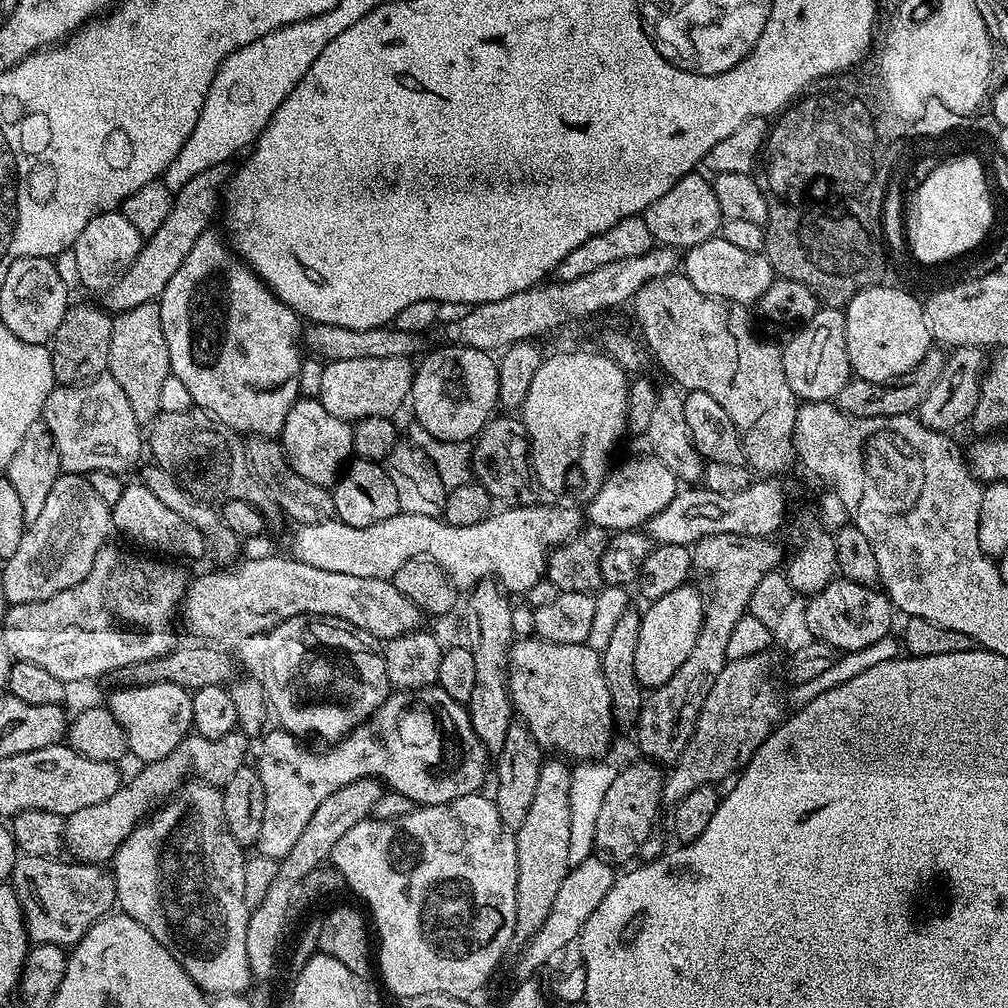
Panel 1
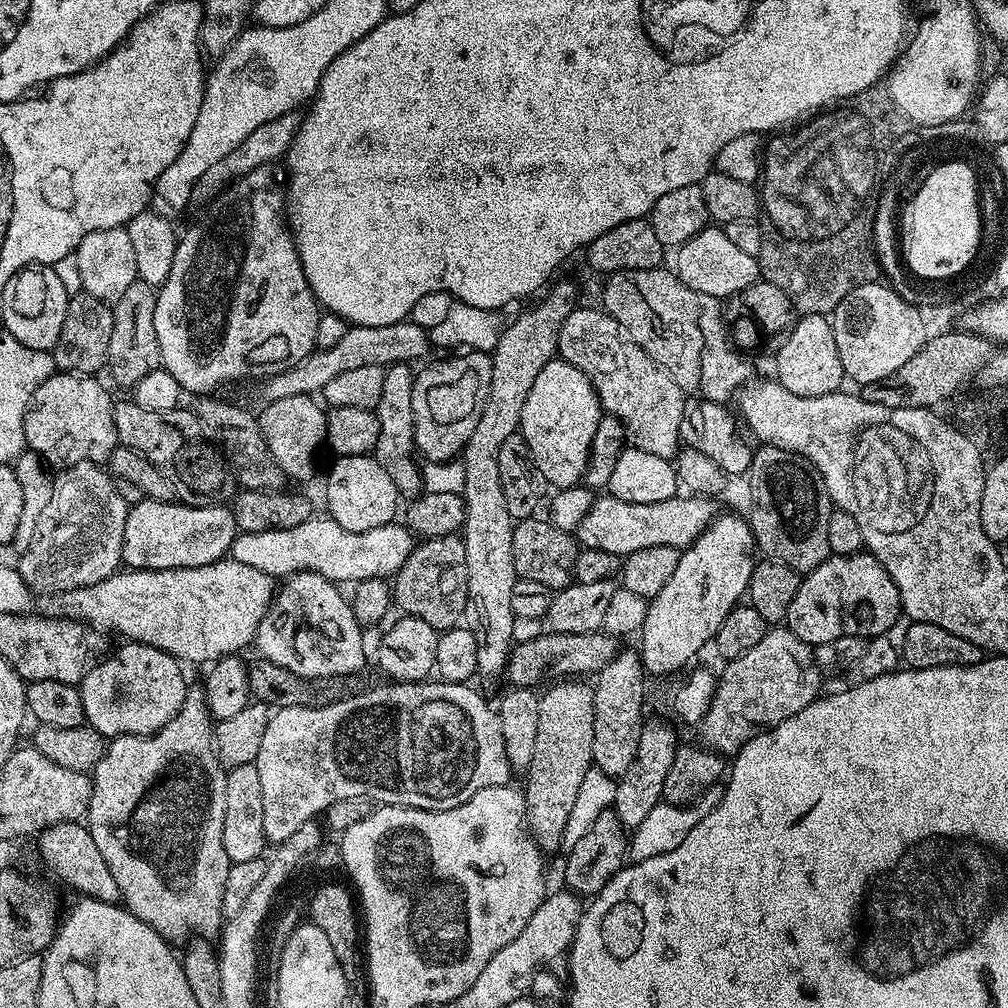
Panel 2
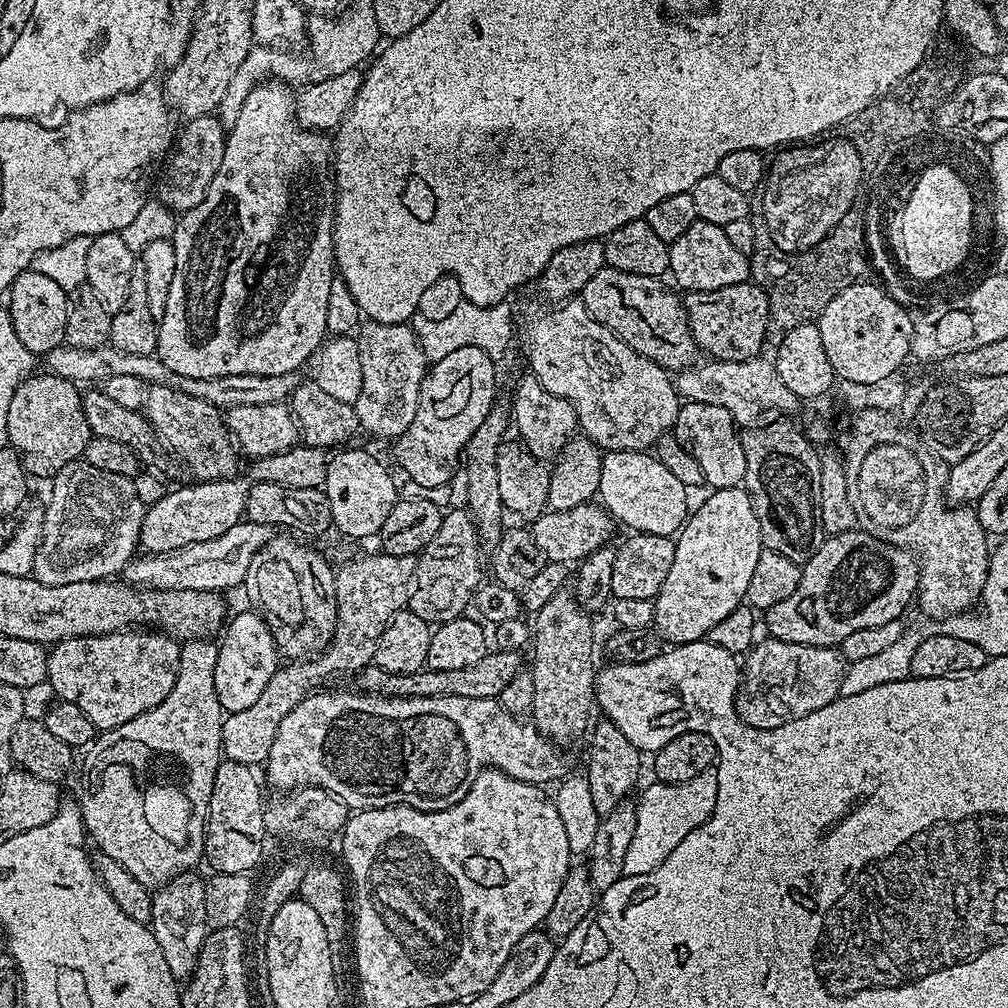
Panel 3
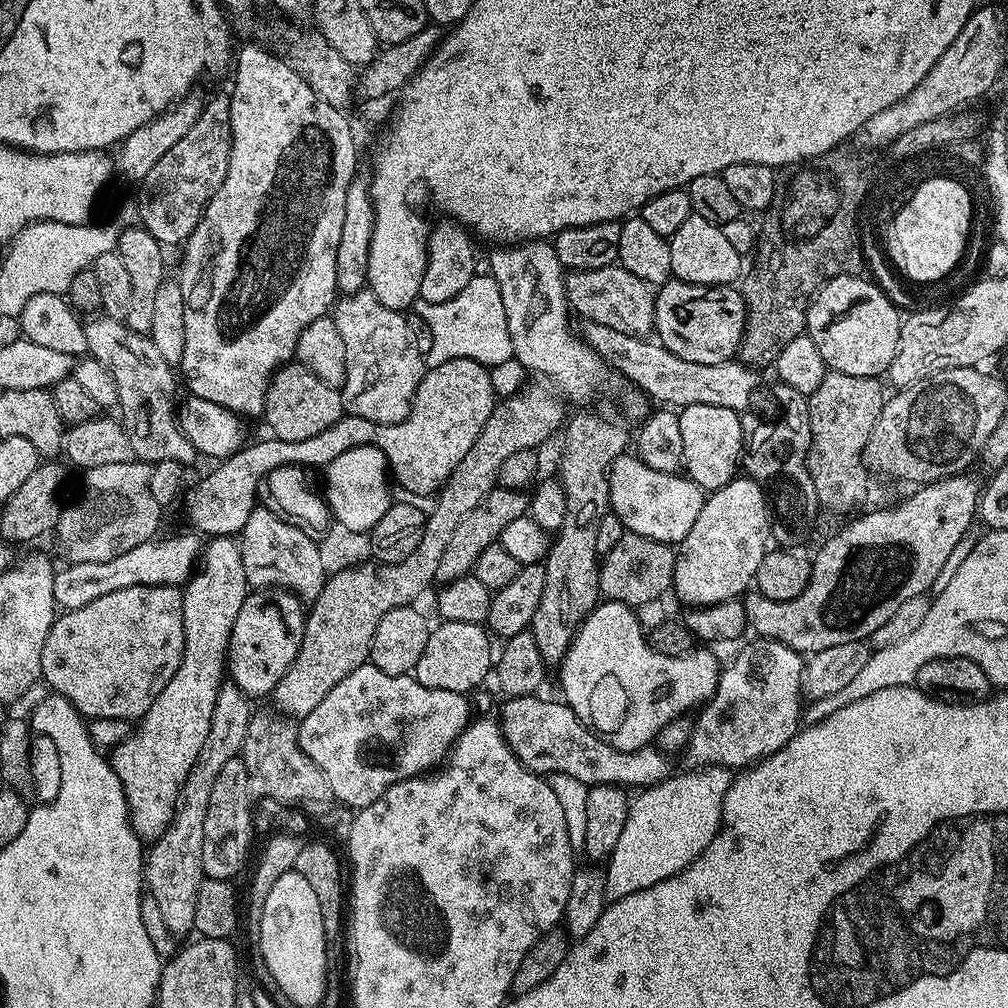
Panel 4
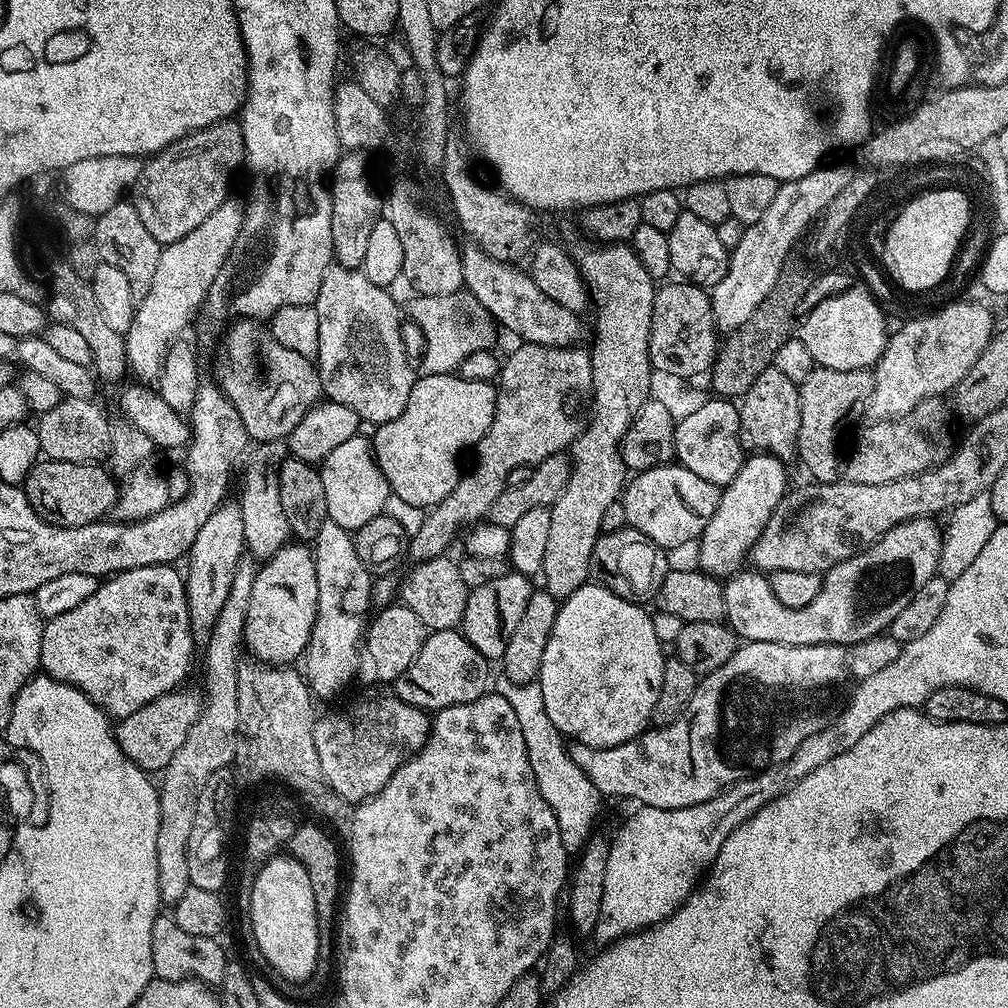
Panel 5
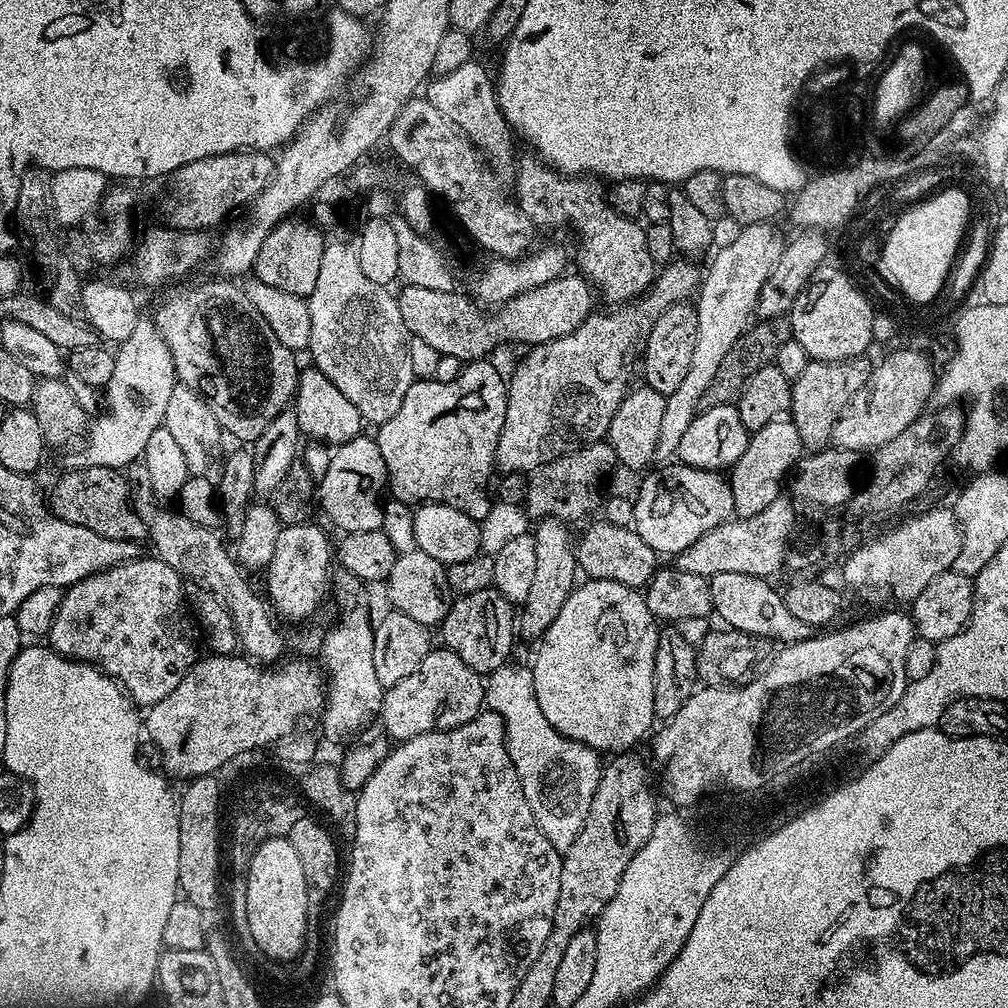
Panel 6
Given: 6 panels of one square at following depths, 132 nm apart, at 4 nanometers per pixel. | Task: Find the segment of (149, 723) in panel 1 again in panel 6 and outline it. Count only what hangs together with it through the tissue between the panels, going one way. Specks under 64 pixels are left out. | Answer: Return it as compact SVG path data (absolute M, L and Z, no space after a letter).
M159 558L144 559L126 560L123 564L86 576L77 584L69 584L60 597L60 605L46 637L47 643L61 656L85 660L107 672L137 706L151 706L166 698L194 663L192 628L188 625L190 608L186 596L184 600L185 581L179 572L166 566L166 562Z

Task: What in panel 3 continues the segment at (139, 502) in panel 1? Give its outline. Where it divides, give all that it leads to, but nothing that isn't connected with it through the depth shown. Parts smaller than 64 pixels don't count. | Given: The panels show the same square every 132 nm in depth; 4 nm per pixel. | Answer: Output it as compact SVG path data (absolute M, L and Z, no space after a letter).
M240 479L201 480L191 482L185 488L173 487L162 498L162 502L147 505L139 547L153 556L165 556L167 552L182 546L190 546L194 542L210 542L210 538L226 534L226 530L241 523L244 516L249 481Z

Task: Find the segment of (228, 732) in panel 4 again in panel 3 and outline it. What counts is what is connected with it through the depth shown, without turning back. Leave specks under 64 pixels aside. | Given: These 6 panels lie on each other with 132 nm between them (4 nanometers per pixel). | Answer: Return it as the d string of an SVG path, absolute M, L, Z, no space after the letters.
M195 871L181 872L173 880L167 880L152 892L151 930L154 942L162 950L162 958L166 958L166 966L170 966L170 974L178 982L187 982L194 974L198 954L202 950L202 942L206 942L210 931L206 922L206 894L204 880L196 877Z

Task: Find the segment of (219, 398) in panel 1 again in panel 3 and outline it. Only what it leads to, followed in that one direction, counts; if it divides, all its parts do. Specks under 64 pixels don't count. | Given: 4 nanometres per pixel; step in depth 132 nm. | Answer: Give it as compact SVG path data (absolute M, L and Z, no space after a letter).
M261 82L256 85L250 94L246 94L246 102L242 102L242 110L238 118L233 122L226 132L227 140L225 142L225 153L222 154L222 164L218 166L217 173L214 174L213 181L210 182L206 196L198 206L194 206L188 212L183 213L177 219L176 232L172 236L171 242L174 246L174 282L170 282L170 295L166 298L166 310L158 317L158 342L156 343L155 355L174 374L185 376L186 378L214 378L215 376L229 376L230 374L266 374L267 376L277 376L287 372L296 372L304 363L311 361L320 351L320 345L326 339L326 298L330 294L330 286L334 279L334 249L332 246L332 227L336 224L336 182L334 179L334 144L325 133L310 132L307 128L301 126L296 120L296 102L294 92L289 85L283 82Z

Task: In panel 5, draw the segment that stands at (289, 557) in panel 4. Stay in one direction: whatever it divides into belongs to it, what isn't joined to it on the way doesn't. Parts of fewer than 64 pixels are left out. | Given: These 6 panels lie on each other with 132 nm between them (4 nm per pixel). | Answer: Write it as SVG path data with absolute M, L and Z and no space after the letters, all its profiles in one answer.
M266 440L259 445L256 453L251 453L252 461L248 464L248 469L244 472L244 494L238 498L240 509L242 510L242 530L244 531L244 542L247 551L251 553L257 561L270 560L272 556L278 554L285 544L289 543L292 536L292 527L286 522L286 514L282 510L282 498L278 498L278 474L280 473L280 463L289 459L287 443L284 440Z

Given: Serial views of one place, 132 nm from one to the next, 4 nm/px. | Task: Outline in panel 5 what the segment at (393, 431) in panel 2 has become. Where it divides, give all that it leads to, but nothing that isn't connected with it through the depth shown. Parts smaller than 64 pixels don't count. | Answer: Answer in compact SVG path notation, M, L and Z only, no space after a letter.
M333 266L328 269L327 274L324 275L322 286L316 295L316 303L314 305L316 313L318 314L318 344L320 346L318 359L318 367L320 369L320 386L323 395L327 397L331 403L341 404L342 406L350 406L350 410L354 410L354 414L358 414L358 418L365 425L379 426L396 420L398 414L402 414L402 410L406 410L406 402L410 402L410 390L418 379L417 369L408 361L408 348L404 345L404 332L400 329L400 312L402 316L402 308L396 305L396 300L391 296L391 291L388 288L378 286L374 282L370 282L370 278L364 276L363 271L355 268L342 268Z

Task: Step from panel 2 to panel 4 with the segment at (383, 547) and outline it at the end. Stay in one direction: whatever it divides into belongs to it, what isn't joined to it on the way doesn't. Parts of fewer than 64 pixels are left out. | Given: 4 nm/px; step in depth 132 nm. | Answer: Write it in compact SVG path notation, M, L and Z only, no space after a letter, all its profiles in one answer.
M191 535L174 536L170 540L153 538L142 542L142 546L134 546L134 550L126 550L126 554L118 554L118 558L110 558L106 562L65 563L64 569L61 567L54 578L57 609L65 612L78 610L82 606L87 606L89 602L102 598L102 594L114 594L114 590L130 590L130 586L187 584L198 567L198 557L202 552L201 537Z

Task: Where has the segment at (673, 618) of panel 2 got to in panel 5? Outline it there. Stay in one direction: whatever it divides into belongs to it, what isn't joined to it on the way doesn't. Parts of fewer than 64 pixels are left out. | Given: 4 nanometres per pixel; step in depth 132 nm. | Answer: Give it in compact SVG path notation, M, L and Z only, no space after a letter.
M752 454L745 459L735 478L723 485L717 509L698 539L699 567L708 575L727 578L745 567L754 542L758 542L762 530L766 530L766 522L770 522L774 510L789 491L788 472L784 468L787 468L785 461L777 456Z

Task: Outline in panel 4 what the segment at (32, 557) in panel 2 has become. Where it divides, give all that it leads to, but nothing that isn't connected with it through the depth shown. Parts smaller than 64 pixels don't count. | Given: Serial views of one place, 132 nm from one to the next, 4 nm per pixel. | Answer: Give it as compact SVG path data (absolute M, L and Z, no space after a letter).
M133 458L130 462L114 462L114 466L94 466L83 473L80 493L73 500L71 497L54 529L54 537L60 543L67 563L106 562L118 558L118 554L126 554L126 550L134 550L134 546L142 546L142 542L159 533L156 531L160 528L162 506L154 500L154 493L150 490L151 469L151 463Z

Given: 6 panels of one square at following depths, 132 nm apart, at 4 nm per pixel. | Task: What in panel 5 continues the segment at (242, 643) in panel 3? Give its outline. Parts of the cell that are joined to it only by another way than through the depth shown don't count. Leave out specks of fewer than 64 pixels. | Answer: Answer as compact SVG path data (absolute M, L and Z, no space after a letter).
M289 542L278 554L259 565L244 627L247 651L273 666L288 666L296 662L292 660L299 661L307 650L318 610L318 574L313 549L304 542Z

